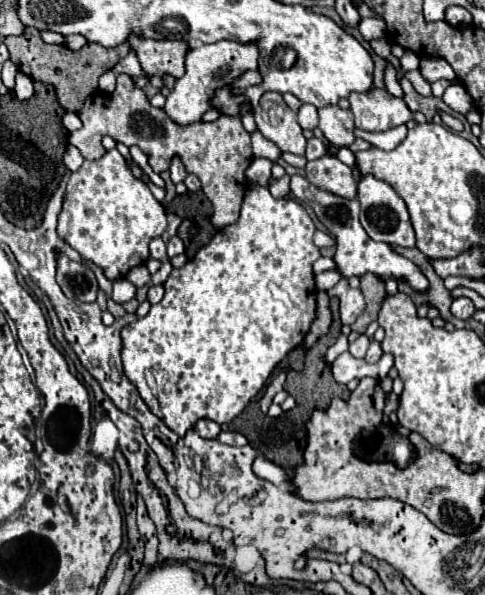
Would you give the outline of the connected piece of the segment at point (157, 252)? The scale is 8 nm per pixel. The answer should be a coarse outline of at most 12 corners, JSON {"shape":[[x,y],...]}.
{"shape":[[161,238],[151,240],[151,258],[169,260],[165,242]]}

